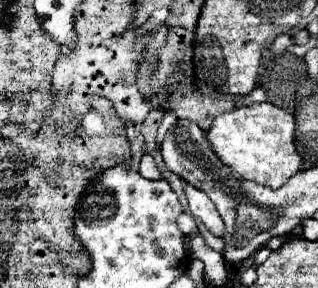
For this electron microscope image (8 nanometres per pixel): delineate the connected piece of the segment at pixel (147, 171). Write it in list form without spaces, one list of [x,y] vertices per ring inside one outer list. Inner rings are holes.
[[[144,154],[139,165],[140,174],[149,180],[165,180],[165,177],[157,168],[154,158],[149,154]]]

